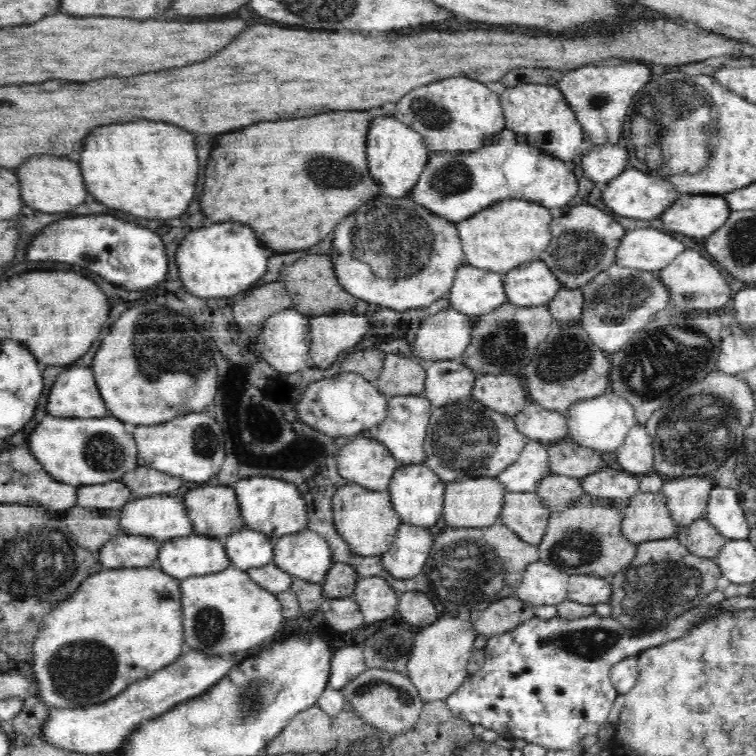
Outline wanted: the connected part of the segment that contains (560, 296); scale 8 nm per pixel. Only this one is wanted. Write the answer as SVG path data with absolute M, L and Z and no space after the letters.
M561 287L547 307L560 327L568 328L580 325L584 308L583 292L580 289L566 290Z

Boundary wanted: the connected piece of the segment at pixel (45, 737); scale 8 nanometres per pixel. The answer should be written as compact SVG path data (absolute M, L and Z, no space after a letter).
M194 649L194 652L182 654L170 666L166 666L158 672L152 672L152 676L146 676L144 680L135 682L132 684L132 688L120 692L120 696L116 696L116 700L112 700L108 704L100 704L100 708L49 710L37 743L43 742L80 754L112 752L116 748L120 750L120 746L124 744L124 738L128 734L135 734L140 726L172 711L178 707L178 704L182 706L190 698L206 695L228 674L228 670L232 666L234 666L234 656L232 655L206 656L204 652Z

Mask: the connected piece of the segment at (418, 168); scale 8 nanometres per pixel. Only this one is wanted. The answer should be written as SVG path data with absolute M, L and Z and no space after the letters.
M392 116L372 120L368 130L368 162L370 174L379 185L380 194L396 199L409 199L407 193L428 165L430 154L431 151L426 147L420 133L403 121L396 120Z

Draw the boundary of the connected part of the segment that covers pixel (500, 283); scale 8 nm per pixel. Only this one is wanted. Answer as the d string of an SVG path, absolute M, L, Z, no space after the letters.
M468 264L456 272L448 292L452 308L465 315L484 315L508 303L502 273L486 271Z

